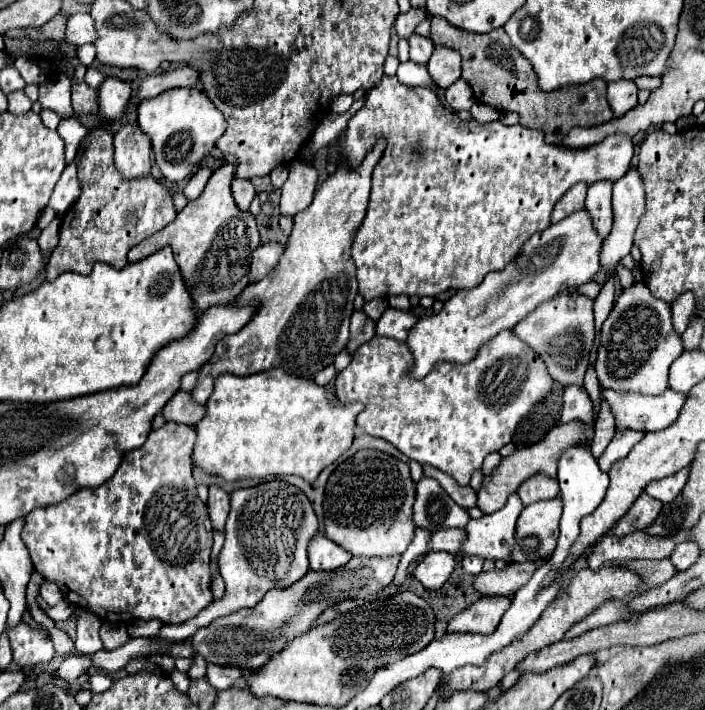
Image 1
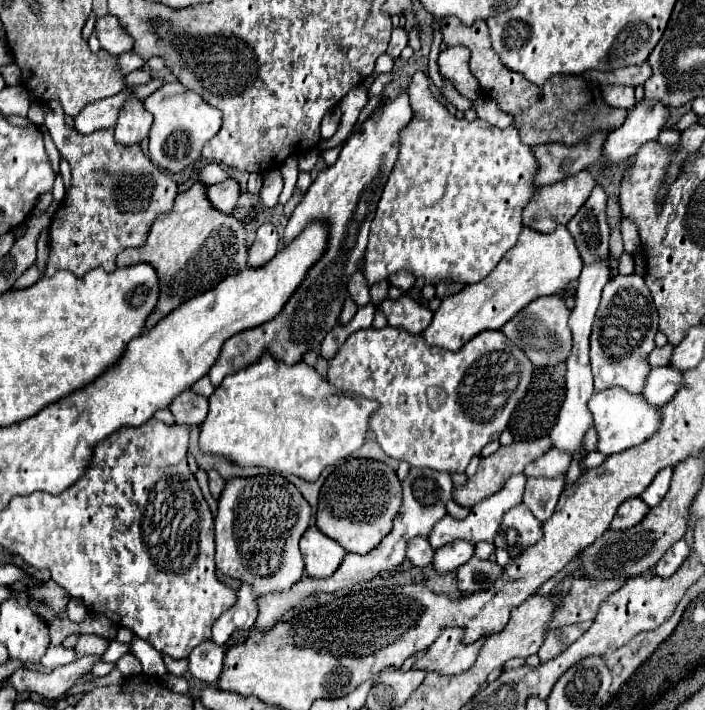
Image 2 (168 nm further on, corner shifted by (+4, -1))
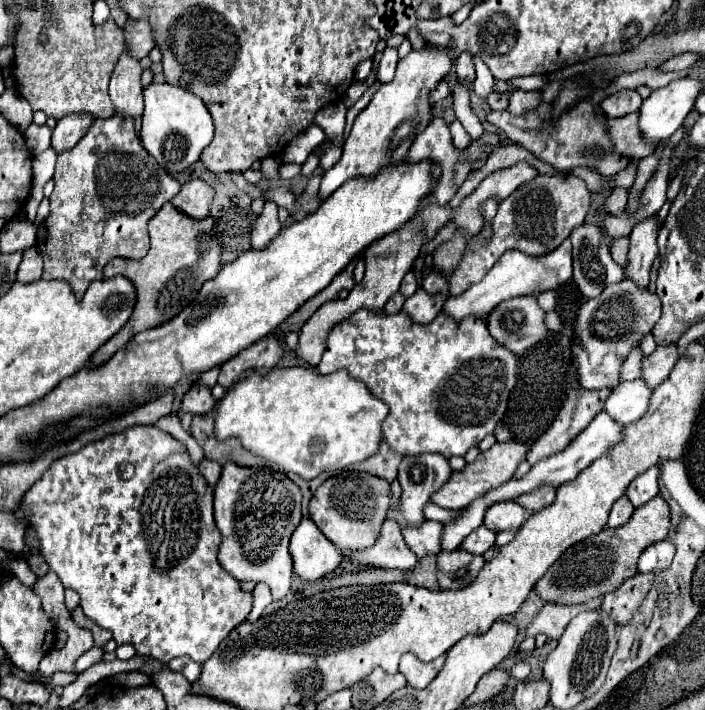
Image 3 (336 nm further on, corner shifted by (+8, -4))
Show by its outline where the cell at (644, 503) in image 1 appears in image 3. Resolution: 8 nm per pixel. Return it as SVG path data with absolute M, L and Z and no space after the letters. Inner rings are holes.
M626 496L618 498L618 500L616 500L616 504L612 506L612 512L610 512L608 526L610 526L610 528L624 526L624 524L630 520L632 512L634 512L634 506L632 506L632 502L630 502Z

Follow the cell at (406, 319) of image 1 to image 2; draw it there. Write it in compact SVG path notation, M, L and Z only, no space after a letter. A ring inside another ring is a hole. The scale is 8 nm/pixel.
M402 295L396 301L386 299L380 307L388 319L388 325L404 327L406 331L410 331L414 335L422 333L434 317L434 311L430 311L426 305L418 303L410 295Z

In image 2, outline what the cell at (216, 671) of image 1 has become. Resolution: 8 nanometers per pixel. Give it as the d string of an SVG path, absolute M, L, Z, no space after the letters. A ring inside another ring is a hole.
M204 641L198 647L194 647L188 655L188 671L192 677L208 685L216 685L222 673L222 661L224 649L218 647L214 641Z

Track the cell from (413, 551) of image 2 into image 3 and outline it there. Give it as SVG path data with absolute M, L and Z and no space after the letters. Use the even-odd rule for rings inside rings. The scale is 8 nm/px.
M390 518L384 522L380 538L376 544L364 552L344 552L354 564L372 564L380 568L398 568L408 570L418 564L416 554L404 544L402 532L396 528L396 522Z

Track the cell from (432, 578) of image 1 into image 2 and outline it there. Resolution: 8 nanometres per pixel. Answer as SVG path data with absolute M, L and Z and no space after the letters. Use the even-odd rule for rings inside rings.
M454 541L452 545L446 545L444 549L438 549L434 553L434 565L436 571L454 571L458 565L464 565L474 555L476 543L474 541Z

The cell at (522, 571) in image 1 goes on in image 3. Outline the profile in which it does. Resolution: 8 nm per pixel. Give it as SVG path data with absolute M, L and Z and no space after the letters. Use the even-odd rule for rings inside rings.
M464 550L440 552L438 554L438 582L444 590L458 590L472 584L478 576L480 568L484 568L486 560L482 556L474 556Z

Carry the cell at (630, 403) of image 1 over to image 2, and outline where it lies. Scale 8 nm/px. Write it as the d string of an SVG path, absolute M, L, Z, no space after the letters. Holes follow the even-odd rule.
M604 389L600 393L594 393L588 401L588 409L594 419L594 429L598 433L596 451L602 455L614 455L622 453L634 445L640 445L646 441L656 429L660 427L660 413L658 409L652 409L640 395L632 395L626 389Z

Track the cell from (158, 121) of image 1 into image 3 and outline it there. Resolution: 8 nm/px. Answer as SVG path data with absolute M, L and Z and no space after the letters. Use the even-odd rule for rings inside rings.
M166 82L150 84L148 88L144 88L144 116L140 140L166 172L174 174L192 166L200 158L202 150L210 144L212 136L212 116L198 96Z

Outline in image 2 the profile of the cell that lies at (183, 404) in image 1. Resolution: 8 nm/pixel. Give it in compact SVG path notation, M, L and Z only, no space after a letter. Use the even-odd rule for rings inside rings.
M186 389L170 403L170 411L180 425L202 425L208 413L208 399Z

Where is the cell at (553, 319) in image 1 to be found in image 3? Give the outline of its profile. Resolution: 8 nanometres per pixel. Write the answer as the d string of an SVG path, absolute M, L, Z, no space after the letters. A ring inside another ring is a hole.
M522 296L498 304L486 324L494 340L510 348L516 356L522 356L534 346L550 340L544 316L546 312L538 306L536 296Z

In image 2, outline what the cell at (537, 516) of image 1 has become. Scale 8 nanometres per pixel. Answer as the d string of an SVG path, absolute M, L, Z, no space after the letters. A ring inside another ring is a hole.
M516 505L504 513L494 543L498 549L506 549L510 557L514 557L514 553L520 553L528 545L536 543L540 533L542 523L532 517L532 511L526 505Z

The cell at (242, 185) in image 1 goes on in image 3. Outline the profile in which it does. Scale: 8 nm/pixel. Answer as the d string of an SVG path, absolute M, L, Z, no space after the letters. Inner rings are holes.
M190 180L180 188L172 204L180 208L184 214L200 220L210 216L210 204L214 200L214 194L214 188L208 186L204 180Z

